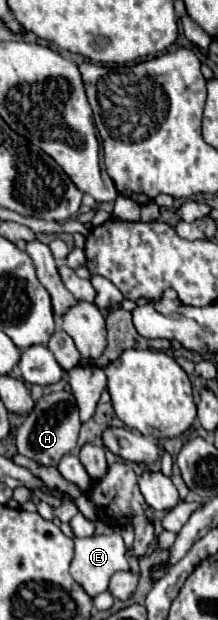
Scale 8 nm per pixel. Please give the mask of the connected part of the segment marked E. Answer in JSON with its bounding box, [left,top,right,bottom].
[71,533,131,597]

